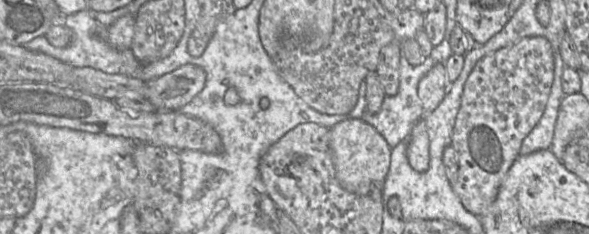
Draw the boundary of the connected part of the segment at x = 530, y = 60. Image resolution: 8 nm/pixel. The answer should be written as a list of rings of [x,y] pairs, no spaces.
[[[542,36],[525,37],[484,56],[469,74],[464,84],[450,145],[458,159],[457,177],[452,189],[471,214],[480,217],[494,202],[508,170],[520,155],[522,141],[542,117],[551,92],[553,75],[552,46]]]

